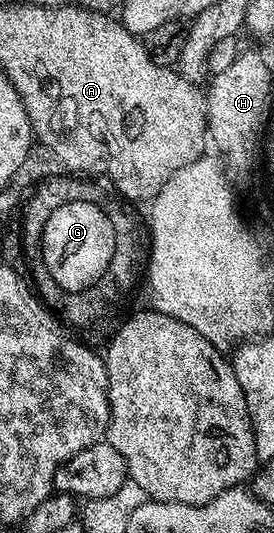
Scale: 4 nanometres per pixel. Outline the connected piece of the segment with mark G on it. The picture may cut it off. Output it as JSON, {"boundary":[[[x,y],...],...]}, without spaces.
{"boundary":[[[75,202],[57,208],[47,220],[39,245],[39,258],[59,288],[77,293],[94,286],[104,276],[114,250],[115,228],[111,228],[111,220],[107,220],[95,204]]]}

